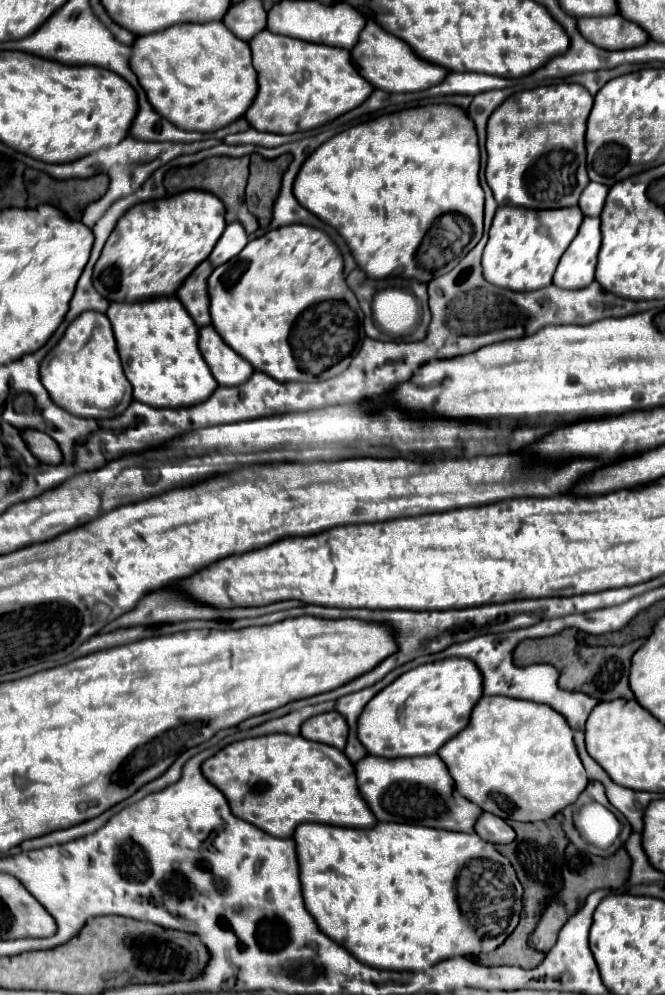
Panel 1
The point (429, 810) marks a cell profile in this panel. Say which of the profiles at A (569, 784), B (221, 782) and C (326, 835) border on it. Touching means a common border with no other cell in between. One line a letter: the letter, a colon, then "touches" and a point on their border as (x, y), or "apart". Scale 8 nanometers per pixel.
A: touches (455, 786)
B: touches (361, 796)
C: touches (425, 826)

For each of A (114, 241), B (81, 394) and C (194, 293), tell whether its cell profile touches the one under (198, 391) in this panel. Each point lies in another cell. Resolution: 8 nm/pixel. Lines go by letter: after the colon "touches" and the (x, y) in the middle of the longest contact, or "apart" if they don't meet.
A: touches (141, 299)
B: touches (119, 355)
C: touches (187, 311)

